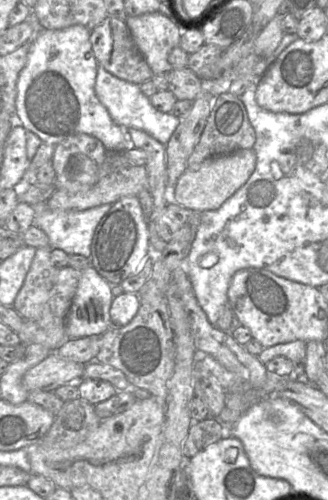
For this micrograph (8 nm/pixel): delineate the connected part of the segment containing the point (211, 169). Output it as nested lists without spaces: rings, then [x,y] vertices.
[[[253,148],[208,158],[199,166],[186,169],[174,188],[171,188],[171,199],[180,206],[199,213],[216,210],[249,179],[255,167],[256,153]]]

